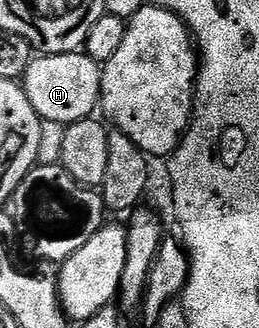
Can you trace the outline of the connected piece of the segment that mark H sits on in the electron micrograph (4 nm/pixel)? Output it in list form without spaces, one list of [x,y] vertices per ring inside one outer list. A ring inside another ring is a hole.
[[[86,52],[32,57],[21,79],[29,104],[33,104],[40,119],[64,124],[81,122],[96,113],[94,110],[97,110],[101,102],[102,83],[100,63],[94,62]]]

